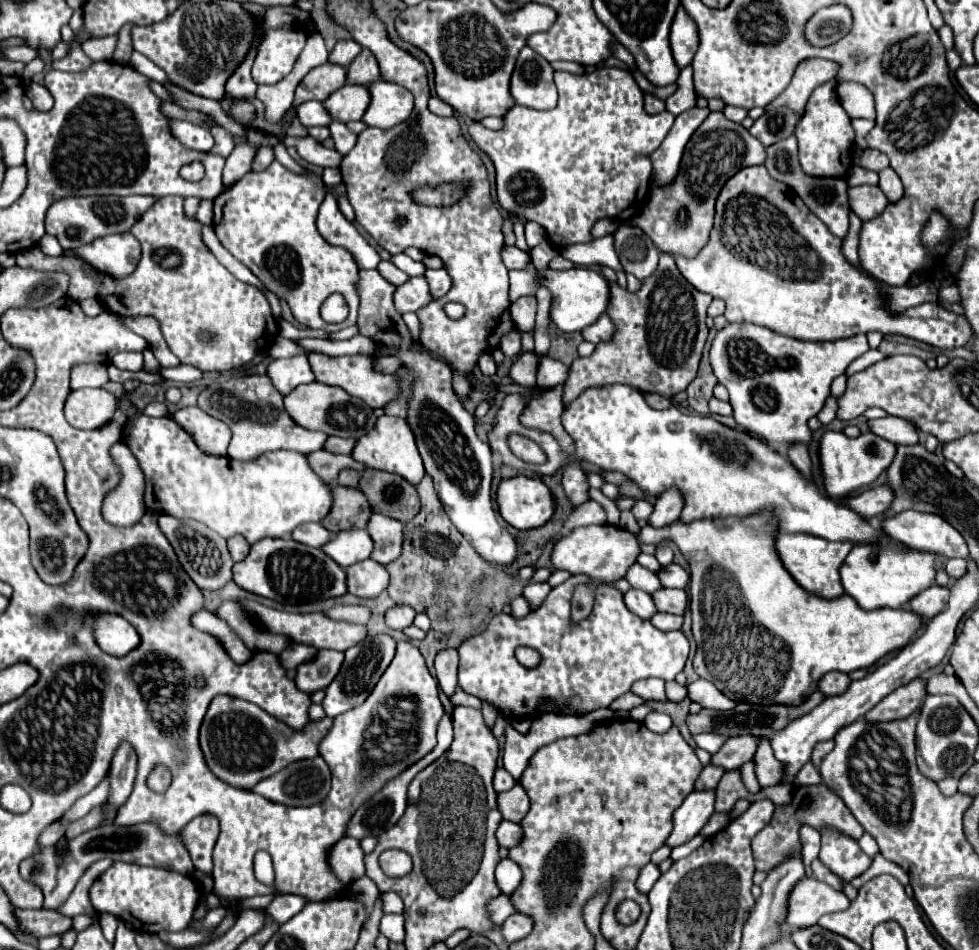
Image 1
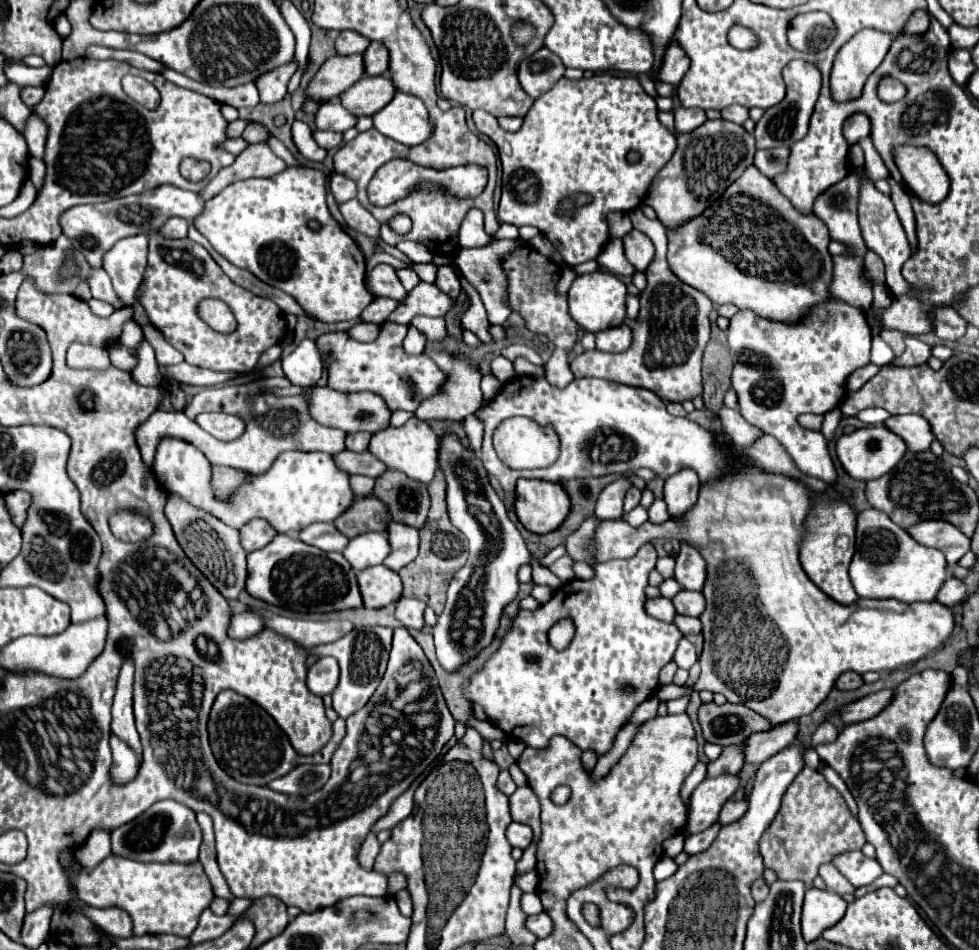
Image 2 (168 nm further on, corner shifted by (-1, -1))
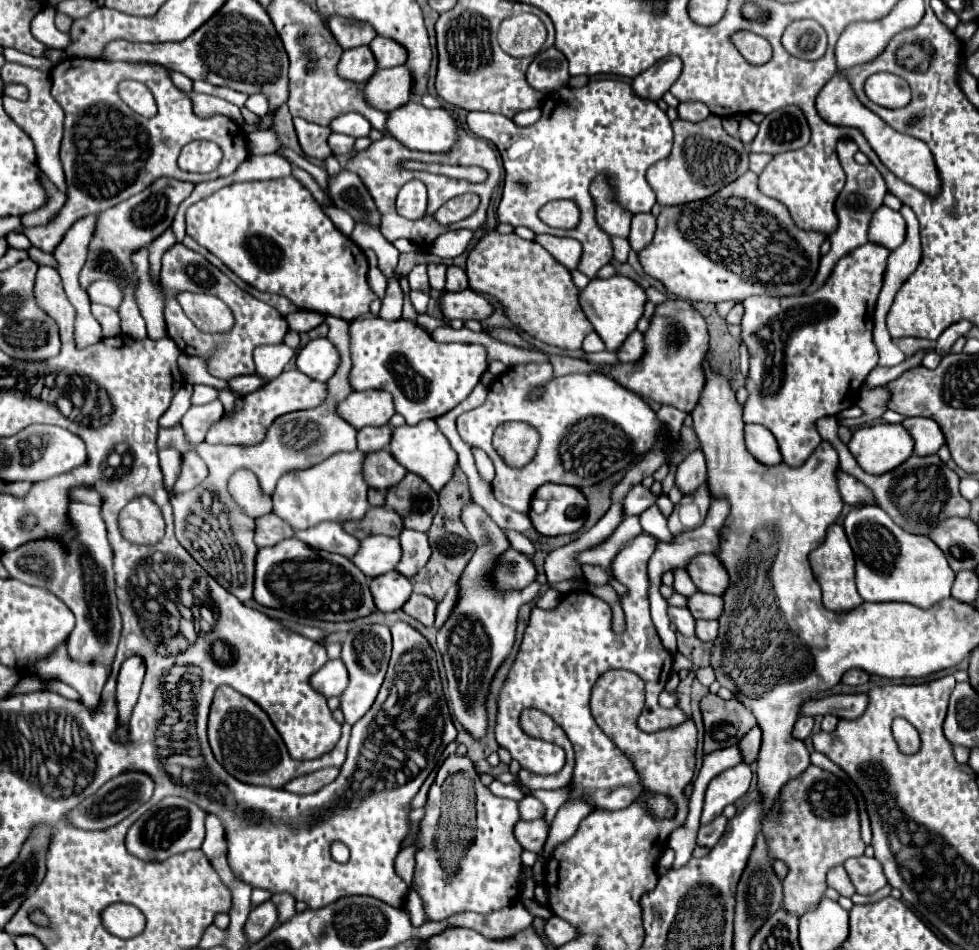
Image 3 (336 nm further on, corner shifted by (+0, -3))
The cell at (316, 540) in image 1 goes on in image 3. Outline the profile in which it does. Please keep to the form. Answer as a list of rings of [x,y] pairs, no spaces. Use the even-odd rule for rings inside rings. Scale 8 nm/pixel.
[[[320,523],[316,527],[296,531],[296,537],[314,549],[338,553],[348,559],[352,559],[360,549],[360,541],[346,533],[340,523]]]

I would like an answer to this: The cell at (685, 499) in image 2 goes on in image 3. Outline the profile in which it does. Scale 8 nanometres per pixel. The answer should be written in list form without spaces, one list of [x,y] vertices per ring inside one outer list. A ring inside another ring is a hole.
[[[696,449],[678,465],[676,485],[684,493],[692,493],[704,481],[706,481],[706,457],[700,449]]]

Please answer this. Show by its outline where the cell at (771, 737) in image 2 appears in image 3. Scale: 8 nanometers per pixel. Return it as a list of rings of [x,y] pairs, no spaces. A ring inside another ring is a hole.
[[[798,717],[794,727],[796,739],[806,739],[812,733],[812,727],[814,727],[814,717]]]

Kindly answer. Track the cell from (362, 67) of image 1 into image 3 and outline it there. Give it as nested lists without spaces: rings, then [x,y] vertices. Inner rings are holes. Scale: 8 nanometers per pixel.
[[[376,37],[372,43],[370,43],[370,49],[378,61],[378,67],[380,69],[386,69],[386,67],[396,67],[396,65],[402,65],[406,63],[408,59],[408,51],[394,39],[390,37]]]

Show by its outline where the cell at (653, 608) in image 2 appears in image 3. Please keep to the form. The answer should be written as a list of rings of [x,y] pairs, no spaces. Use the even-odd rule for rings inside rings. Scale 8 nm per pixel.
[[[668,607],[668,615],[670,621],[676,625],[676,629],[686,635],[692,637],[696,631],[696,619],[692,617],[692,613],[688,609],[680,609],[680,607]]]

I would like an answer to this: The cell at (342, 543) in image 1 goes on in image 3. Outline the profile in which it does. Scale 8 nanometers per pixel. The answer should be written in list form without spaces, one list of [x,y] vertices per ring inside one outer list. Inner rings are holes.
[[[370,535],[368,539],[362,541],[360,551],[352,557],[352,563],[360,571],[364,571],[364,575],[374,579],[388,571],[394,571],[400,557],[402,557],[402,547],[398,539],[384,535]]]

